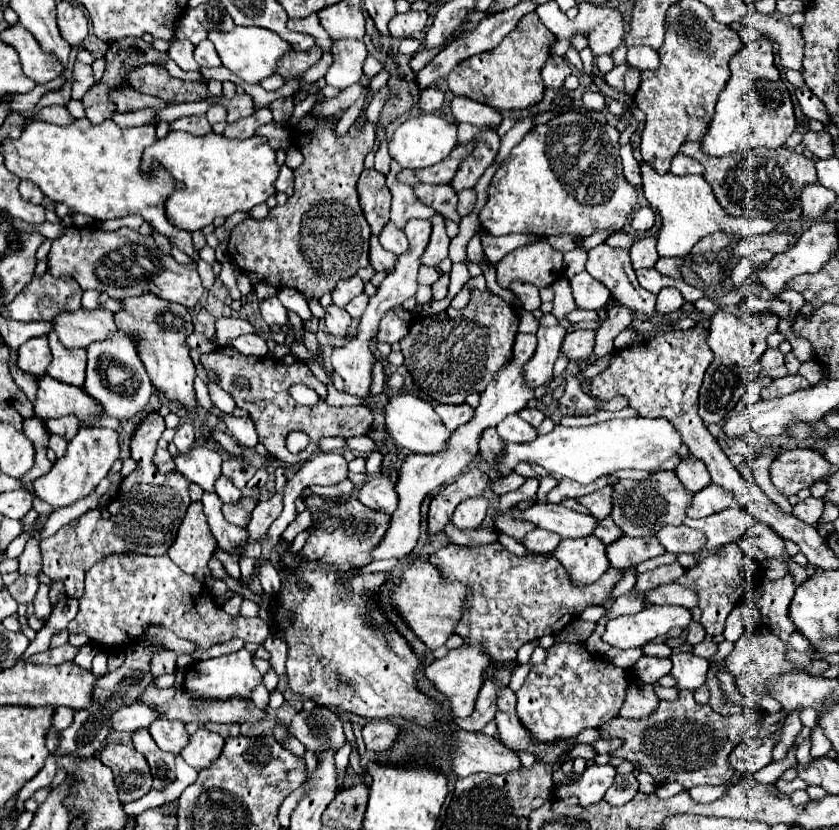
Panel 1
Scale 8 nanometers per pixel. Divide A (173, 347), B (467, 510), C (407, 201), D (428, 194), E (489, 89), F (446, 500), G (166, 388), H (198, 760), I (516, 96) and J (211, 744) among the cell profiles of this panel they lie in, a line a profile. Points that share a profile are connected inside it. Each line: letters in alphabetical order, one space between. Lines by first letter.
A G
B
C
D
E I
F
H J

